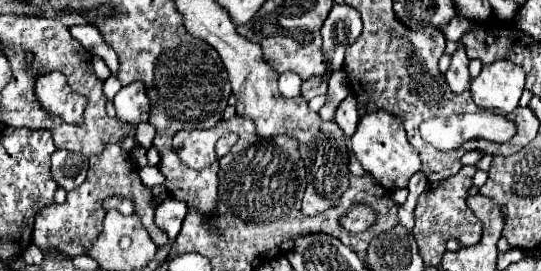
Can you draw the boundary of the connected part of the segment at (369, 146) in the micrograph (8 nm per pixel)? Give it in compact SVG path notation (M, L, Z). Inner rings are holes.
M388 111L366 113L358 121L358 129L352 135L352 151L362 163L364 171L372 173L384 189L404 189L414 173L420 171L418 151L408 143L402 121Z

